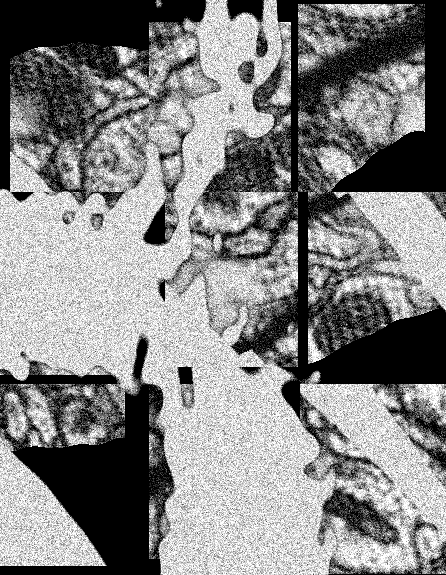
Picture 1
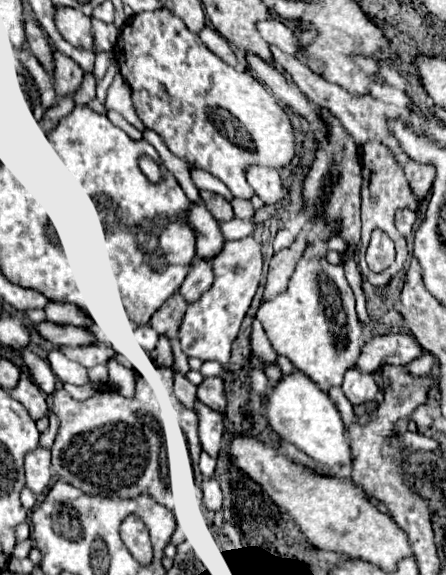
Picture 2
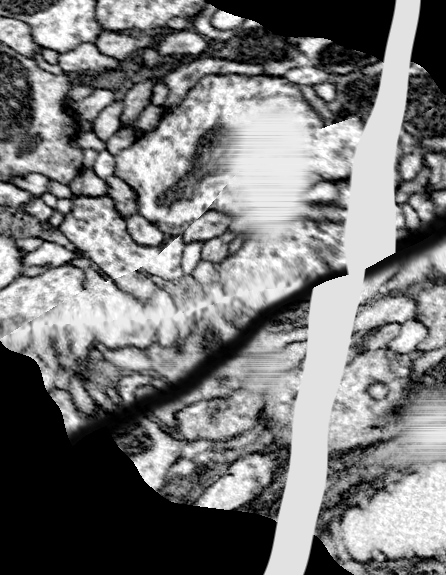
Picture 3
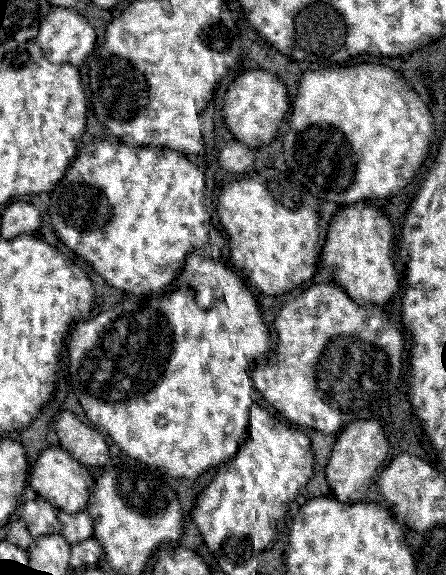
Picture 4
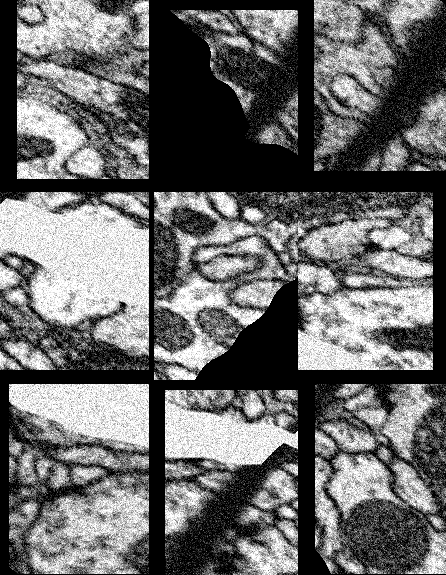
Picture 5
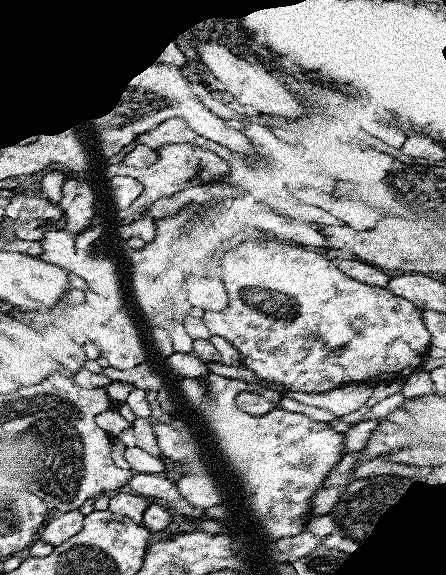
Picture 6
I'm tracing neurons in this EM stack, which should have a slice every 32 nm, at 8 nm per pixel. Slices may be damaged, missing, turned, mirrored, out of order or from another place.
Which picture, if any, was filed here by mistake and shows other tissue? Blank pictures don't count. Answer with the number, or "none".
4

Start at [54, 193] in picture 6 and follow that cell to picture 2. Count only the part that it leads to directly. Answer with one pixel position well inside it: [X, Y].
[424, 365]

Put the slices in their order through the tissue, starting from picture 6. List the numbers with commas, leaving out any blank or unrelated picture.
6, 2, 3, 5, 1

